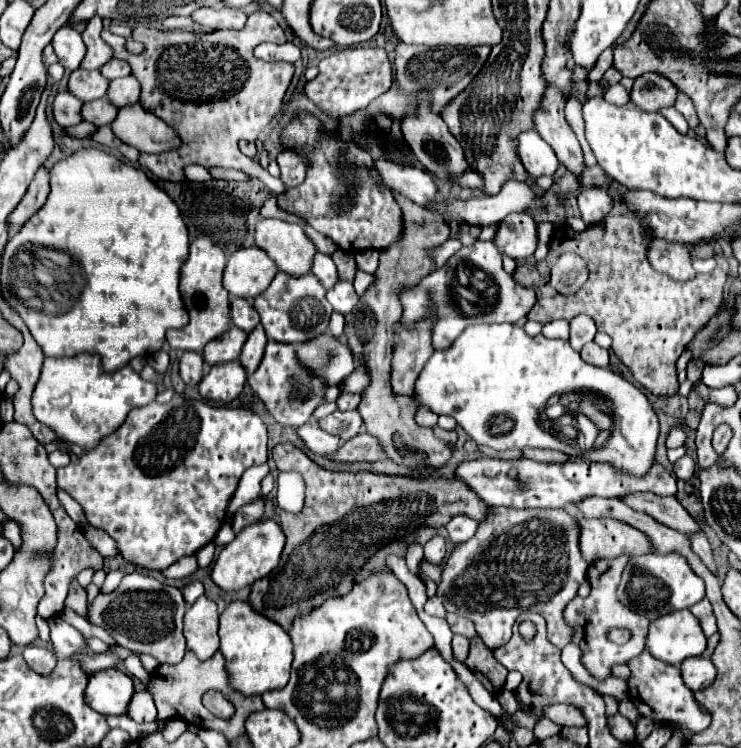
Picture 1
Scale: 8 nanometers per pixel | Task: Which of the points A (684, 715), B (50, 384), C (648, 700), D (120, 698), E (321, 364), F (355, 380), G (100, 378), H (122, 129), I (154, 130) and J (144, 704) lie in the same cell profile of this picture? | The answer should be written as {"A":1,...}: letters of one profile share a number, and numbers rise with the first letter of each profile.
{"A":1,"B":2,"C":1,"D":3,"E":4,"F":5,"G":2,"H":6,"I":6,"J":7}

